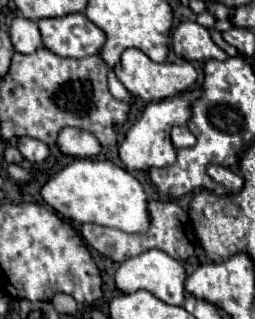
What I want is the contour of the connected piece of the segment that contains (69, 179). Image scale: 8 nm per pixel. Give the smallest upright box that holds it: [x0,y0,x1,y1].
[41,159,149,233]

